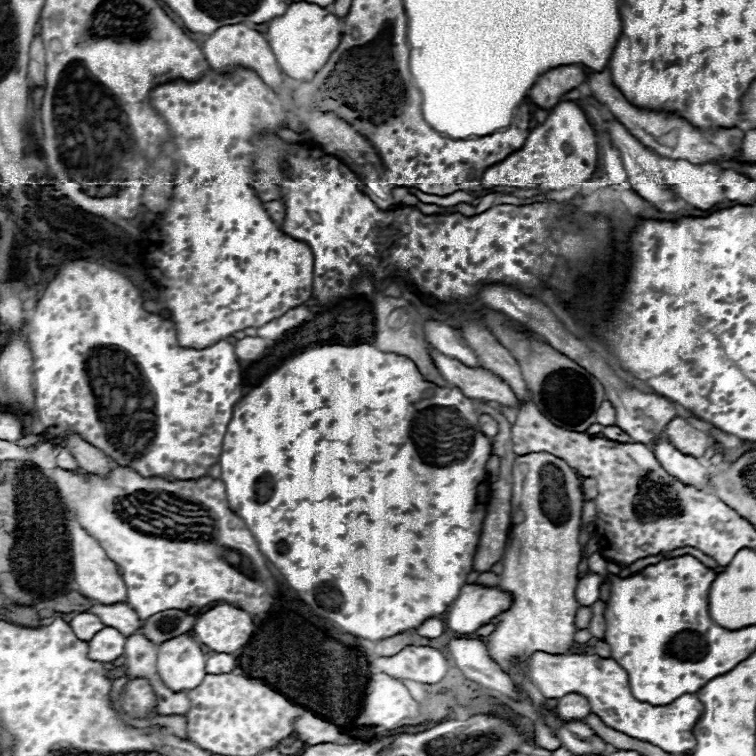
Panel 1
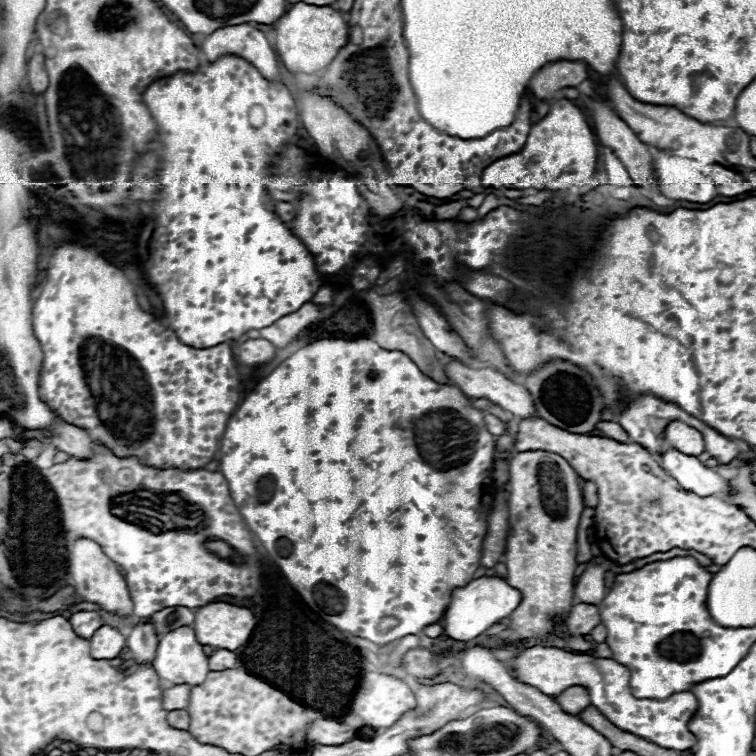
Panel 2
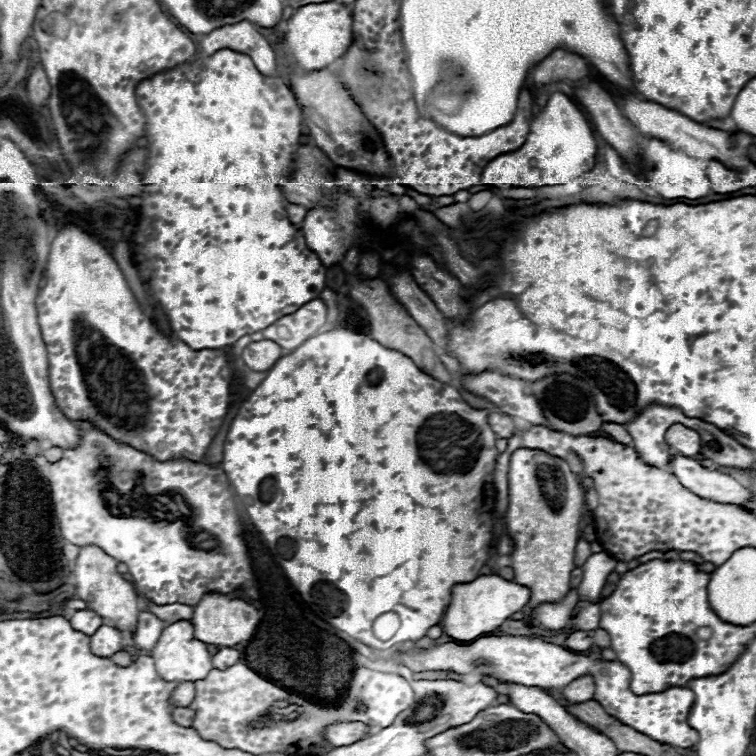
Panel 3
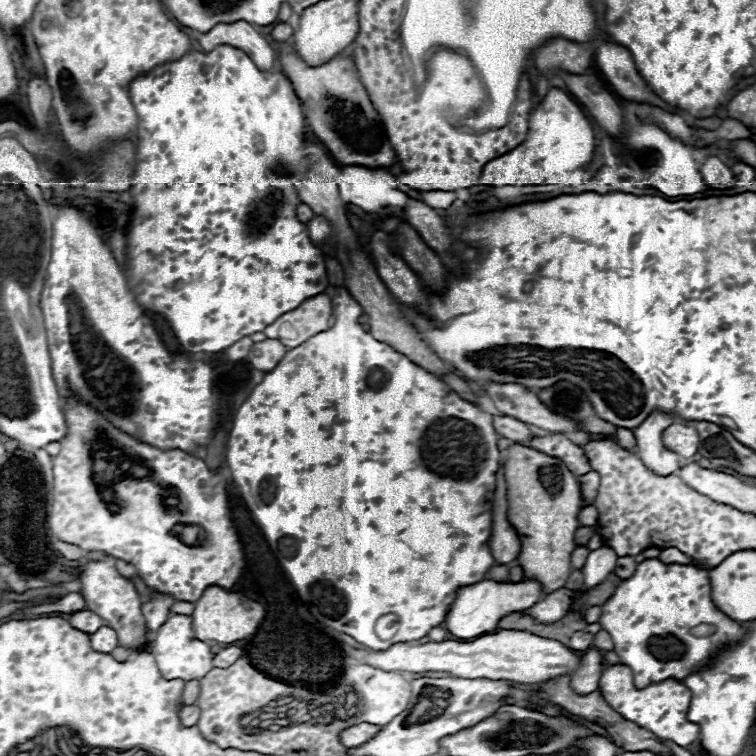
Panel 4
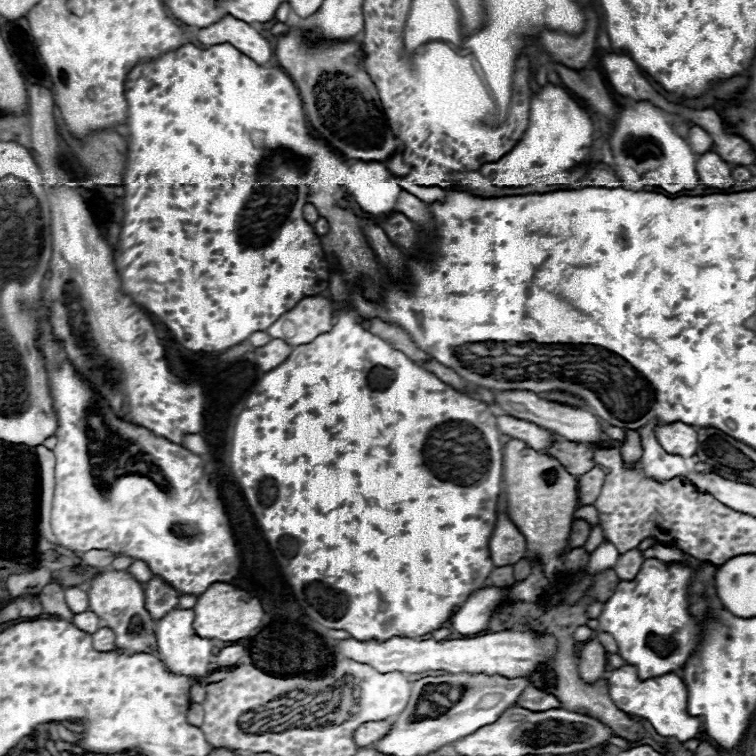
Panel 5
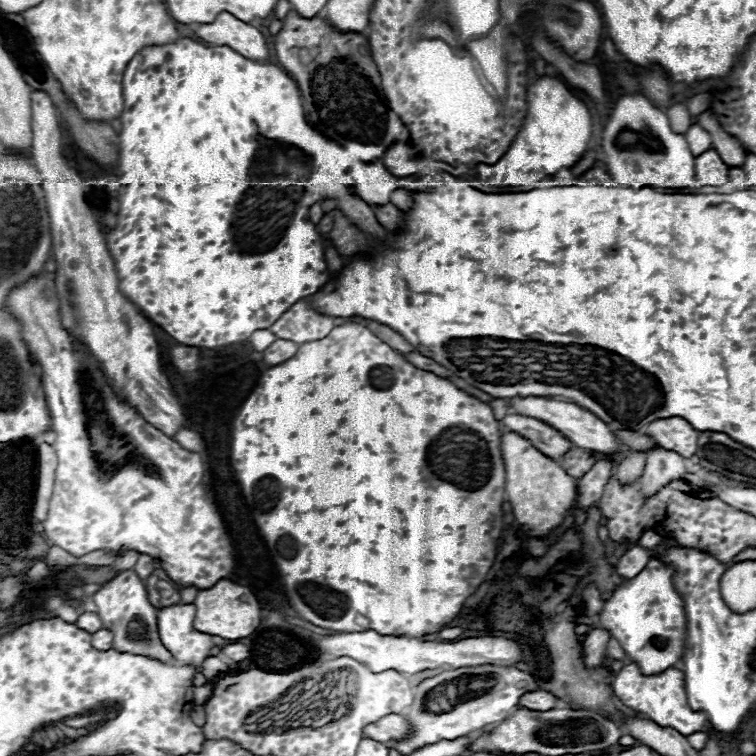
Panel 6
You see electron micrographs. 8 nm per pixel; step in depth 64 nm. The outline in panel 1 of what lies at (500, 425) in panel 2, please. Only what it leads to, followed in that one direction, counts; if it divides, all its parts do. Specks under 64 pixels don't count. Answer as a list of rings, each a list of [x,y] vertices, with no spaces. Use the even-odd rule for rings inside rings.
[[[480,414],[480,428],[488,438],[494,438],[498,434],[498,422],[490,414]]]

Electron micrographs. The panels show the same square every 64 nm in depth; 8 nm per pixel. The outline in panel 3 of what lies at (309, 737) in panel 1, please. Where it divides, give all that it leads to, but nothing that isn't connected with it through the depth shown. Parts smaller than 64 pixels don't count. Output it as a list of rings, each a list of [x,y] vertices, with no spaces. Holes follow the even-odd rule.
[[[350,722],[350,724],[334,724],[326,730],[326,740],[334,746],[350,746],[364,736],[368,736],[368,726],[362,722]]]

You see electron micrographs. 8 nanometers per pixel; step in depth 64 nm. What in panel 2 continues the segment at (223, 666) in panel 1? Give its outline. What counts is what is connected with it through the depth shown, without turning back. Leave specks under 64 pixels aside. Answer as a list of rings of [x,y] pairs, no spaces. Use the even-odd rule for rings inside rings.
[[[216,650],[208,660],[210,670],[228,670],[228,668],[234,668],[236,662],[238,662],[238,656],[232,650]]]

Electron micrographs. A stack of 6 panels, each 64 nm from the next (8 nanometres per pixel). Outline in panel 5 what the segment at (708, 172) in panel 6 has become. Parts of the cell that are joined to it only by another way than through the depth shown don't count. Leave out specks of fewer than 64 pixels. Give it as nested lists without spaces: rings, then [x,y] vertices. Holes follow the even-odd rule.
[[[704,152],[696,160],[696,174],[706,186],[720,190],[730,188],[730,166],[716,152]]]

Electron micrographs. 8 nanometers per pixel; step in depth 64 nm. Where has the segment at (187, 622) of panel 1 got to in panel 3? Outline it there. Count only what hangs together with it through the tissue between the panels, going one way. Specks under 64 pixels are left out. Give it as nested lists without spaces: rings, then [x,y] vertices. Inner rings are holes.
[[[166,604],[166,606],[152,606],[152,612],[164,620],[166,624],[176,620],[192,620],[194,608],[188,604]]]

